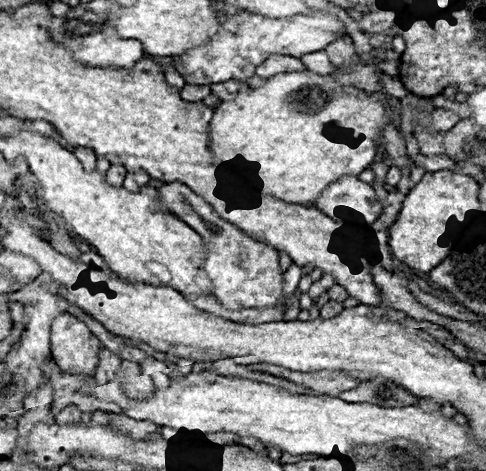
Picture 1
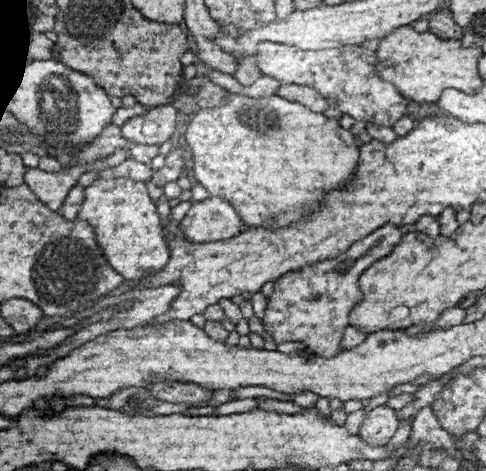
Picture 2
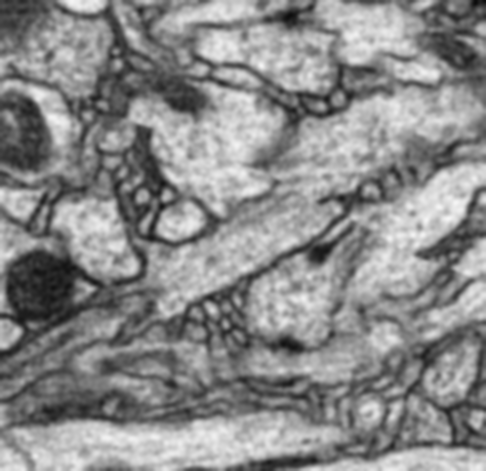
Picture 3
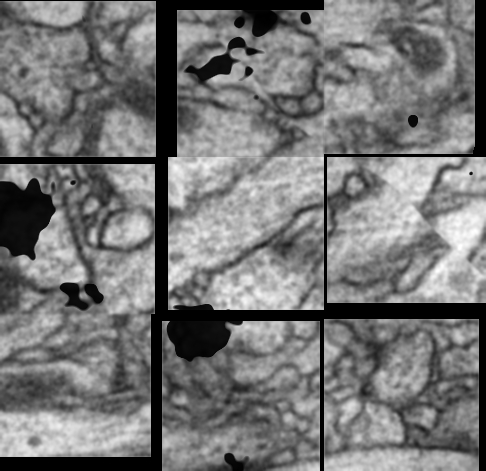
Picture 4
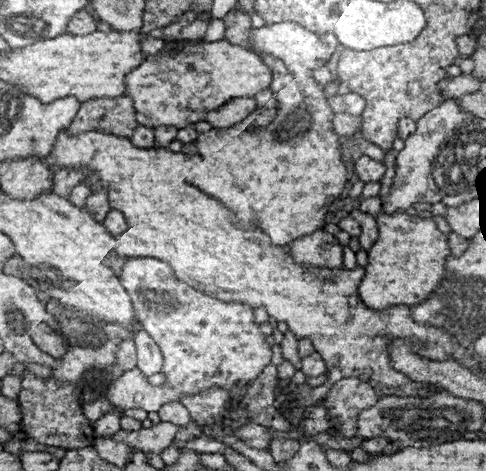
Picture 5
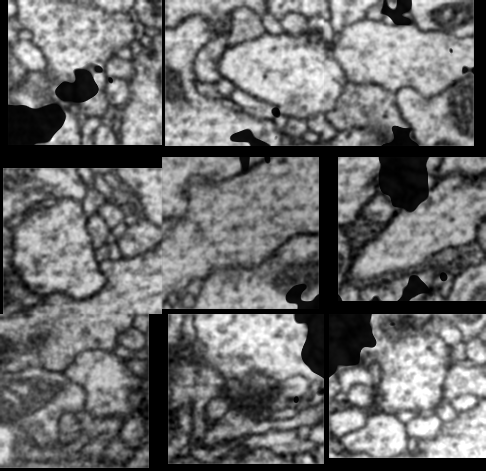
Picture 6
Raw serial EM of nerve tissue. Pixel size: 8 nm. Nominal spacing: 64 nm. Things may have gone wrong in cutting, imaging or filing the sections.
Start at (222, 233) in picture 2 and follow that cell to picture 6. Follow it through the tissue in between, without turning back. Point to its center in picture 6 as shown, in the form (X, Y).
(144, 237)

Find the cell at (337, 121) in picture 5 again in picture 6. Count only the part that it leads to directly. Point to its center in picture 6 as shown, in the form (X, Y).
(118, 91)

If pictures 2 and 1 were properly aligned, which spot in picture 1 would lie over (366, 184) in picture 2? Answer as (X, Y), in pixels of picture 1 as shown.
(203, 145)

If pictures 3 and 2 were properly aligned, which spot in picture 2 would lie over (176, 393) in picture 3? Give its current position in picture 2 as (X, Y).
(187, 392)

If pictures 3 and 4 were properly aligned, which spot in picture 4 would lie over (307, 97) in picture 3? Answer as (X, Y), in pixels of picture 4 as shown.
(281, 98)

